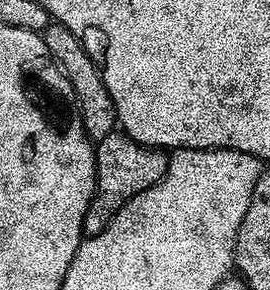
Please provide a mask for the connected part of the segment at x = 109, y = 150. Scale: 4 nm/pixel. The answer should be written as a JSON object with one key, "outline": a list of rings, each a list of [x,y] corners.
{"outline":[[[116,132],[98,139],[95,146],[95,185],[97,193],[91,197],[89,208],[85,212],[85,220],[83,221],[83,232],[86,236],[97,236],[97,232],[105,232],[105,228],[109,224],[109,220],[120,208],[128,202],[133,195],[145,192],[145,188],[153,188],[153,184],[157,184],[157,180],[161,180],[161,176],[165,176],[165,168],[167,167],[168,155],[164,151],[154,146],[142,146],[122,132]]]}

